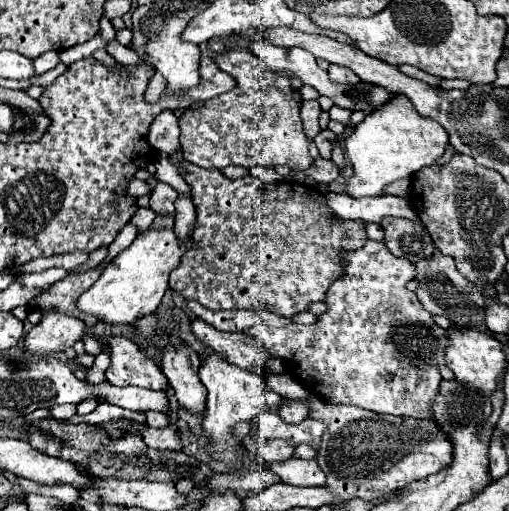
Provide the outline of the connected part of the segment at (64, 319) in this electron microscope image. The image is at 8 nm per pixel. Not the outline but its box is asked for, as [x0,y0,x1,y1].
[26,309,84,355]

